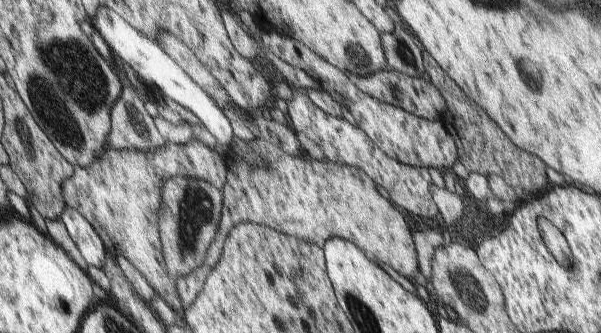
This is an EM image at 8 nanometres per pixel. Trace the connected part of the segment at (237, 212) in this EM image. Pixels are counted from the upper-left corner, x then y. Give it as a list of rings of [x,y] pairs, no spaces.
[[[254,139],[248,147],[251,147],[252,151],[256,151],[258,155],[262,155],[266,159],[266,163],[264,163],[264,167],[254,167],[254,165],[250,167],[250,163],[246,163],[238,157],[231,157],[231,162],[227,165],[228,168],[231,168],[231,171],[228,174],[227,185],[223,187],[224,201],[216,237],[210,244],[202,265],[192,273],[178,277],[179,293],[183,297],[184,310],[187,310],[194,303],[198,294],[202,291],[208,274],[218,263],[224,242],[239,222],[268,225],[268,227],[275,228],[276,231],[282,231],[286,235],[294,235],[300,240],[307,240],[308,243],[319,244],[321,248],[331,238],[344,238],[355,243],[359,248],[363,248],[363,251],[372,260],[383,262],[412,281],[414,273],[417,273],[418,259],[416,259],[414,239],[408,231],[408,225],[406,225],[402,213],[378,193],[378,189],[374,187],[375,181],[370,176],[366,177],[364,171],[357,167],[335,164],[329,160],[315,160],[312,159],[312,155],[304,151],[300,155],[291,156],[284,152],[280,146],[277,147],[264,139]]]

